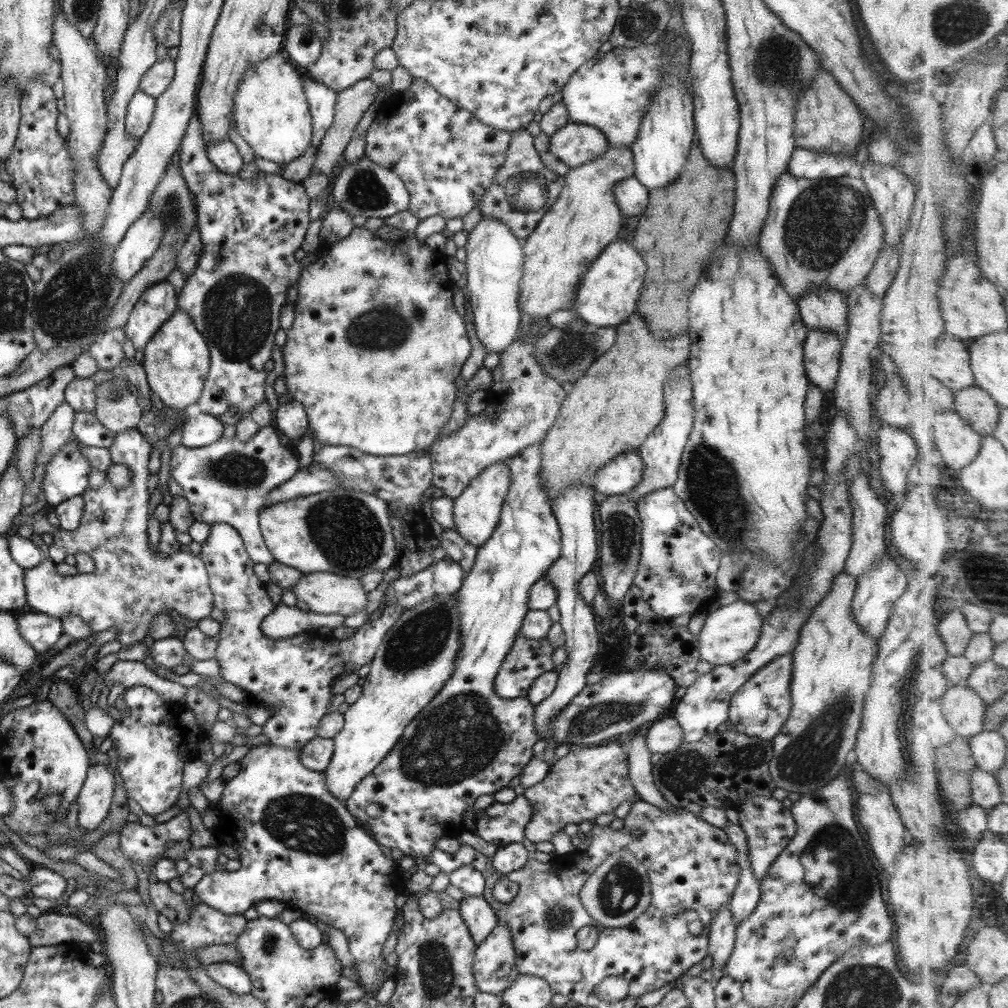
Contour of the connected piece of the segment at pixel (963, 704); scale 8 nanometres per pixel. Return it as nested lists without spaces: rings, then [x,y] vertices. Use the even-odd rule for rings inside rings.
[[[949,686],[939,700],[944,725],[963,738],[971,738],[985,730],[987,705],[973,688]]]

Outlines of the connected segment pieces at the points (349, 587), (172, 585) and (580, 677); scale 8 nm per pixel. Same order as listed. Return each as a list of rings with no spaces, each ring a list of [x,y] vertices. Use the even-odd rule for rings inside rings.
[[[329,573],[301,574],[289,588],[296,600],[301,600],[309,613],[349,616],[362,612],[367,603],[358,578],[340,577]]]
[[[136,427],[125,429],[112,439],[107,448],[111,463],[127,466],[132,473],[132,480],[124,488],[115,489],[109,481],[102,482],[101,486],[86,488],[80,495],[84,503],[83,515],[78,528],[72,532],[56,531],[52,535],[52,544],[48,547],[44,556],[35,568],[24,570],[24,589],[28,595],[29,607],[35,609],[35,613],[45,614],[55,618],[61,618],[67,614],[77,616],[88,624],[92,632],[101,632],[111,627],[117,628],[115,640],[125,648],[141,642],[147,635],[147,625],[157,614],[168,614],[181,619],[184,623],[193,623],[201,618],[209,617],[212,610],[212,595],[208,587],[208,576],[205,565],[198,555],[191,552],[177,550],[173,554],[160,554],[149,550],[147,543],[146,525],[148,521],[147,505],[150,495],[147,493],[147,480],[149,470],[147,463],[152,448],[147,439],[137,431]],[[85,552],[94,560],[93,572],[75,576],[61,576],[55,569],[55,563],[61,562],[67,554]]]
[[[570,486],[559,492],[559,495],[552,501],[552,513],[560,531],[560,550],[559,556],[545,570],[542,578],[547,583],[551,581],[553,589],[557,592],[555,605],[559,609],[558,623],[565,636],[561,650],[565,653],[565,662],[558,664],[556,669],[558,677],[553,692],[533,708],[533,729],[535,729],[538,740],[546,740],[550,737],[553,719],[585,686],[587,668],[591,666],[593,656],[597,654],[599,627],[593,619],[591,606],[585,604],[578,594],[579,581],[584,574],[590,571],[593,562],[596,562],[598,558],[597,536],[595,536],[595,524],[593,524],[596,504],[593,496],[594,490],[590,486]]]

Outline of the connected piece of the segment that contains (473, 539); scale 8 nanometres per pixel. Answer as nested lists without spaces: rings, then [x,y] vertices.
[[[497,462],[485,468],[469,485],[452,500],[454,532],[473,547],[484,544],[497,527],[501,506],[509,487],[509,470],[505,462]]]

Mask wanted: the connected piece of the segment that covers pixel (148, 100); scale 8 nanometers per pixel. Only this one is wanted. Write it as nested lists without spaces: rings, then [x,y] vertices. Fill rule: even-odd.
[[[135,90],[126,106],[124,134],[127,138],[141,138],[147,131],[154,112],[155,99],[149,94]]]

